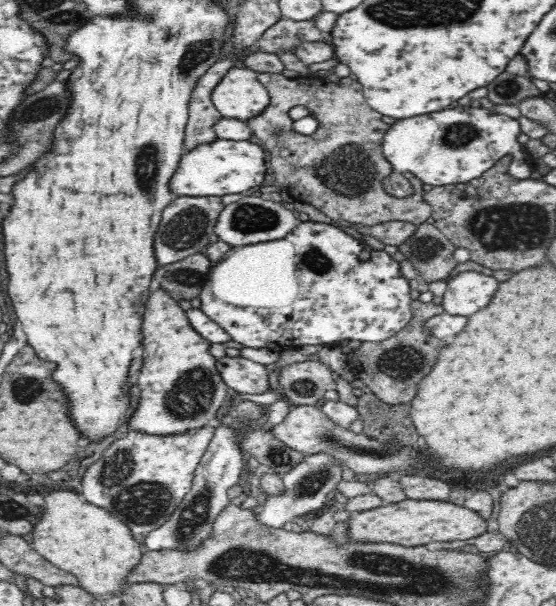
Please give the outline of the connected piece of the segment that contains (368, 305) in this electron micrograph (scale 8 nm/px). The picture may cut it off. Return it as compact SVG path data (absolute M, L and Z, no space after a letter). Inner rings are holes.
M300 221L290 234L287 234L280 240L272 240L270 242L259 242L258 244L250 244L241 247L230 247L230 250L223 254L221 258L213 265L207 276L207 284L202 288L199 294L200 310L220 325L230 337L232 341L242 344L245 348L262 349L267 348L270 351L282 351L286 349L298 349L302 346L326 346L328 344L341 342L349 342L352 340L360 341L362 344L379 344L392 336L400 333L408 327L413 318L413 310L411 307L412 296L410 295L409 280L402 276L399 269L399 263L394 261L388 255L386 249L381 251L372 251L366 244L362 245L355 237L348 235L336 225L320 223L316 221ZM366 246L370 251L370 258L366 261L360 260L358 254L364 250Z

